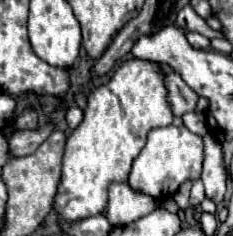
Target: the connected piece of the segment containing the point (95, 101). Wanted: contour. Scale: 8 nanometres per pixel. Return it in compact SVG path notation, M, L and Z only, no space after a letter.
M129 58L119 64L115 74L107 84L93 90L87 96L87 108L83 110L83 122L71 132L67 138L65 154L63 154L63 174L61 184L55 196L55 208L57 212L67 220L83 220L89 216L103 214L107 206L107 188L113 182L127 182L127 176L131 172L131 164L135 156L143 150L143 144L147 144L147 134L153 128L169 126L173 116L171 108L167 108L167 84L163 84L165 72L161 70L161 64Z

